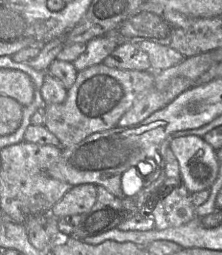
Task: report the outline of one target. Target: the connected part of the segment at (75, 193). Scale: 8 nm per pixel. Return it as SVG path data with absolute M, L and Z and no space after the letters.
M81 184L73 186L63 198L52 207L50 214L58 219L67 215L82 215L94 206L96 199L96 185Z

